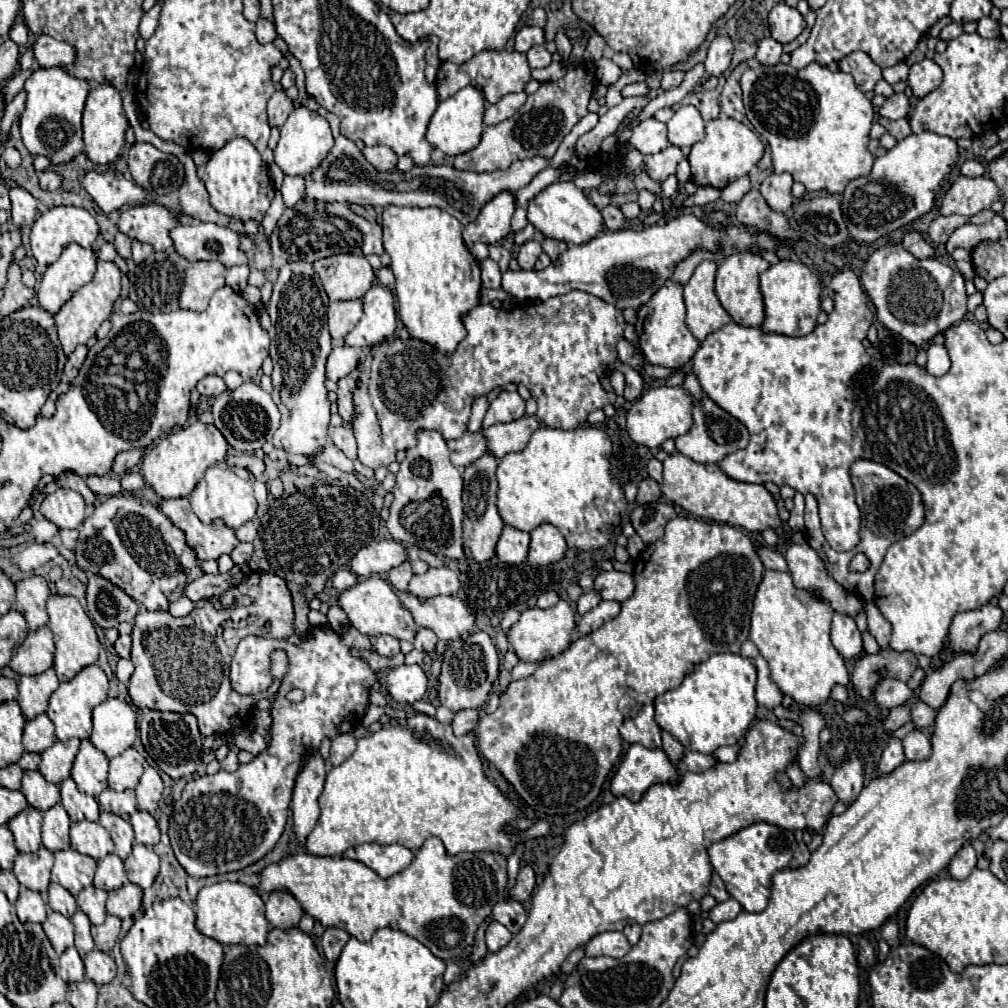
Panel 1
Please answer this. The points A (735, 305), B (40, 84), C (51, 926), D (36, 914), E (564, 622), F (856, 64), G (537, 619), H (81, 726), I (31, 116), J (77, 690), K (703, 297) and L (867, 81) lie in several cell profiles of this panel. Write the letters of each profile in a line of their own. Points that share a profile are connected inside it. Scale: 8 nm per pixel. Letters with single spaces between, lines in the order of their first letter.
A
B I
C
D
E G
F L
H J
K

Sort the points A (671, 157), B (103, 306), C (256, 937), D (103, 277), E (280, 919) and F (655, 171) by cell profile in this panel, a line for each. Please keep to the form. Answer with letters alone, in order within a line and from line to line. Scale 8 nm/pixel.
A F
B D
C
E

